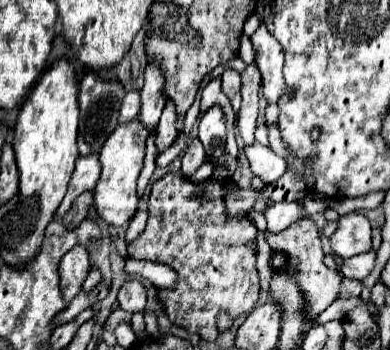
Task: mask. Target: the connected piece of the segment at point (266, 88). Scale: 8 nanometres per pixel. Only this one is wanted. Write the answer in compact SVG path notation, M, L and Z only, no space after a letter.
M259 28L251 36L253 48L257 52L257 68L263 78L263 96L267 102L277 102L285 92L283 82L283 48L281 44L267 32L267 28Z

